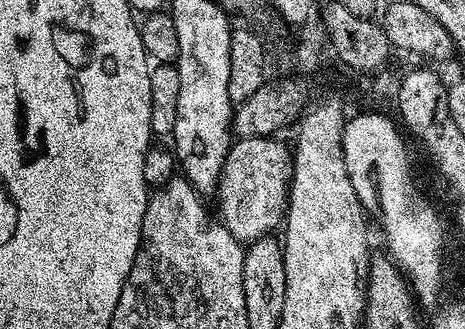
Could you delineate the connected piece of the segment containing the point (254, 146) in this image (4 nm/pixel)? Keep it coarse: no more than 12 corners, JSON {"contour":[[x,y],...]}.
{"contour":[[275,137],[237,139],[217,217],[249,244],[283,221],[293,155]]}

